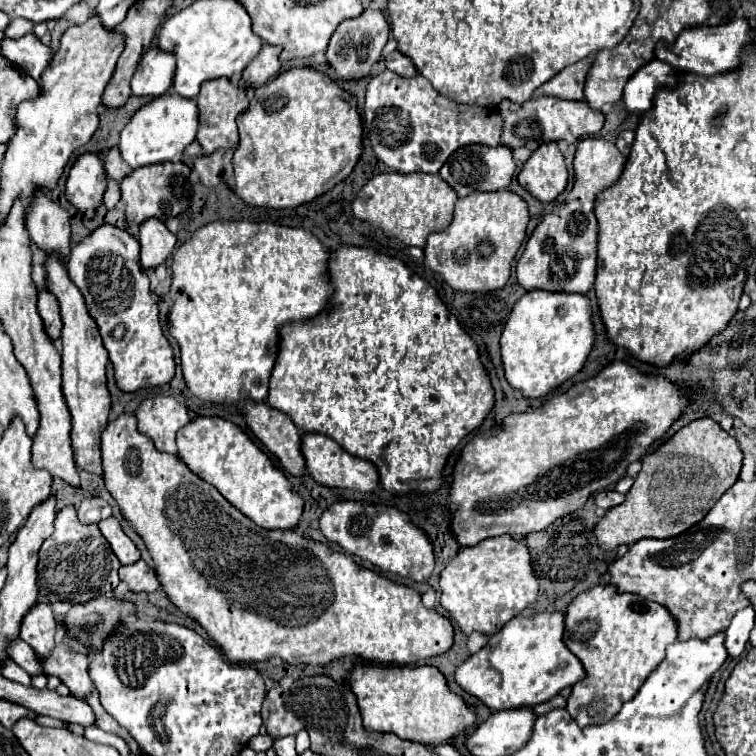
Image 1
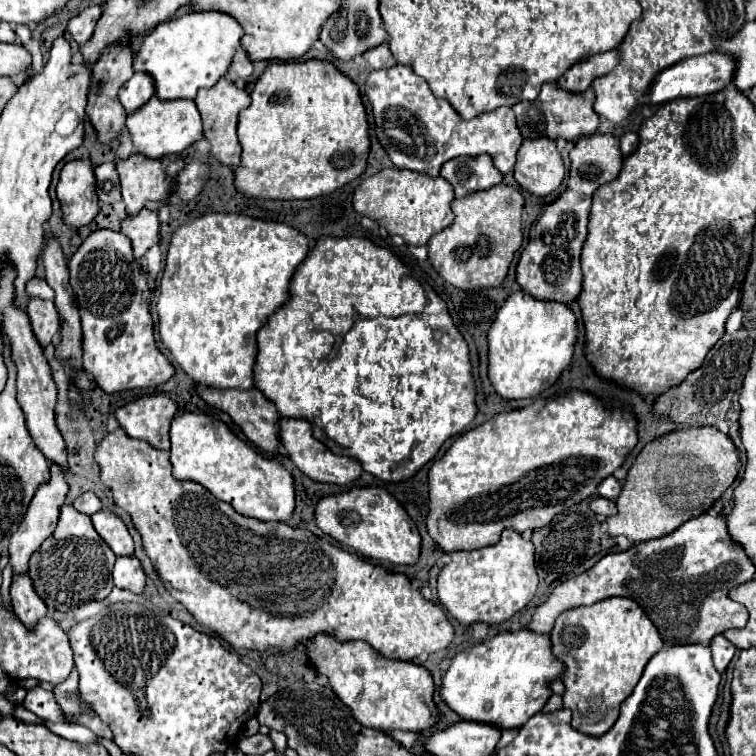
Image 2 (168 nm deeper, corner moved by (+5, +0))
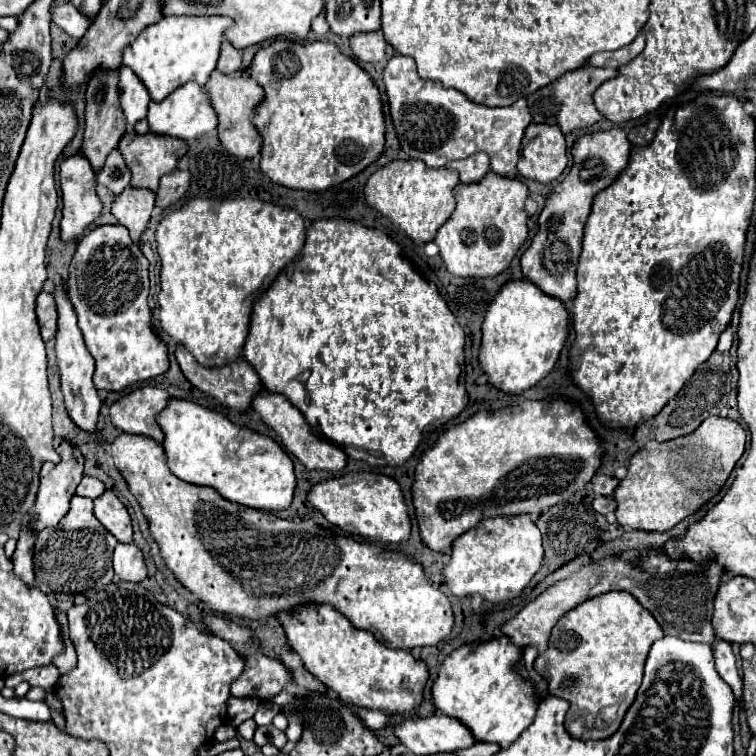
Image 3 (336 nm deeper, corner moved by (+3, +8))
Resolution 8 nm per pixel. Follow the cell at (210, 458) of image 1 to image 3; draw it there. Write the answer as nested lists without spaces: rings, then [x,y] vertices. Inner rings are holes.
[[[177,398],[169,400],[157,422],[165,432],[167,464],[177,478],[189,484],[211,486],[223,498],[255,510],[281,512],[291,506],[295,492],[293,462],[273,438],[241,428],[211,408]]]

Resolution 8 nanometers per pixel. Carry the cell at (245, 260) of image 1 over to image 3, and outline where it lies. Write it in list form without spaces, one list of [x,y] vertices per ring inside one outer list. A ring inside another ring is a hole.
[[[193,198],[187,204],[183,204],[181,208],[175,208],[173,212],[169,212],[159,222],[155,236],[157,236],[157,250],[159,250],[159,256],[161,256],[161,274],[159,274],[159,280],[161,280],[161,292],[159,292],[159,308],[161,308],[159,320],[161,320],[161,328],[177,344],[181,344],[187,352],[191,352],[193,358],[199,364],[209,366],[209,368],[219,368],[219,366],[225,366],[225,364],[231,364],[231,362],[237,362],[237,360],[243,358],[243,344],[245,344],[245,338],[249,334],[249,318],[251,318],[251,312],[253,312],[253,304],[257,302],[259,296],[263,296],[271,288],[271,284],[275,282],[279,272],[287,266],[287,262],[291,262],[291,258],[299,254],[299,250],[303,248],[307,232],[305,232],[303,218],[295,210],[285,210],[285,208],[279,208],[279,206],[261,202],[261,200],[253,200],[253,198],[235,198],[235,200]]]

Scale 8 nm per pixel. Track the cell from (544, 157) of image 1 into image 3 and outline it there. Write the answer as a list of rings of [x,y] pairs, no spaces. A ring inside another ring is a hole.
[[[529,124],[521,144],[517,172],[527,180],[549,184],[567,168],[567,144],[559,126]]]

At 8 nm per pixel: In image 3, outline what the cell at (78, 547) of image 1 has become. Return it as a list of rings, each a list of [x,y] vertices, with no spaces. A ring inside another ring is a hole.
[[[73,496],[71,498],[71,508],[63,516],[63,520],[55,528],[45,528],[43,532],[37,534],[35,542],[35,554],[33,554],[33,564],[35,564],[35,584],[41,592],[47,596],[55,596],[55,600],[75,600],[77,596],[89,598],[91,594],[101,592],[107,584],[113,580],[113,566],[111,566],[111,556],[117,546],[117,540],[113,534],[109,534],[101,522],[93,514],[93,500],[91,498],[81,498]]]

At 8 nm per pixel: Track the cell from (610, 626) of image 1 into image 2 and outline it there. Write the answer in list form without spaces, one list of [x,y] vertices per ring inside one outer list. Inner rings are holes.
[[[607,598],[593,606],[573,608],[567,610],[567,614],[561,614],[551,632],[551,652],[565,664],[565,670],[561,672],[561,680],[565,684],[563,706],[573,712],[571,726],[587,736],[603,736],[615,724],[619,716],[619,706],[637,686],[645,664],[661,648],[663,640],[653,622],[635,602],[627,598]]]

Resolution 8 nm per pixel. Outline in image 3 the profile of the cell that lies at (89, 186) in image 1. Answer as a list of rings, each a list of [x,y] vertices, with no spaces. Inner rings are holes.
[[[83,154],[69,156],[61,162],[61,172],[59,172],[59,188],[61,188],[61,198],[63,198],[63,218],[61,218],[61,238],[63,240],[77,240],[83,230],[99,216],[101,212],[101,200],[95,192],[95,170],[87,162]]]

